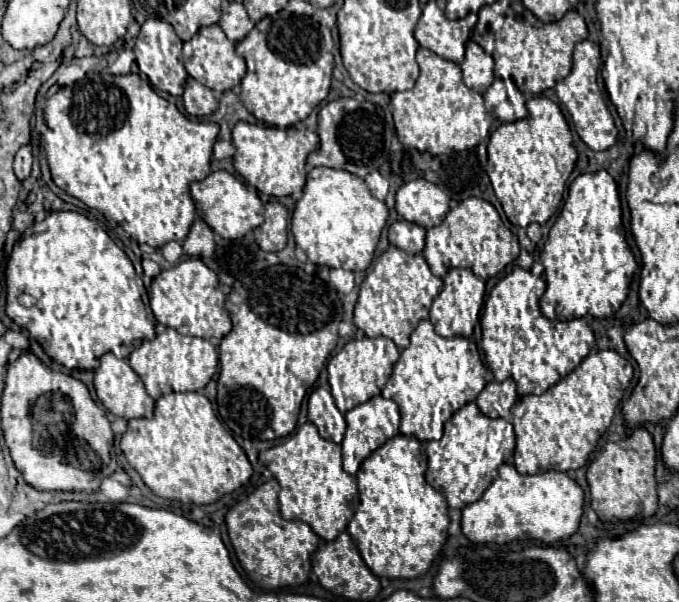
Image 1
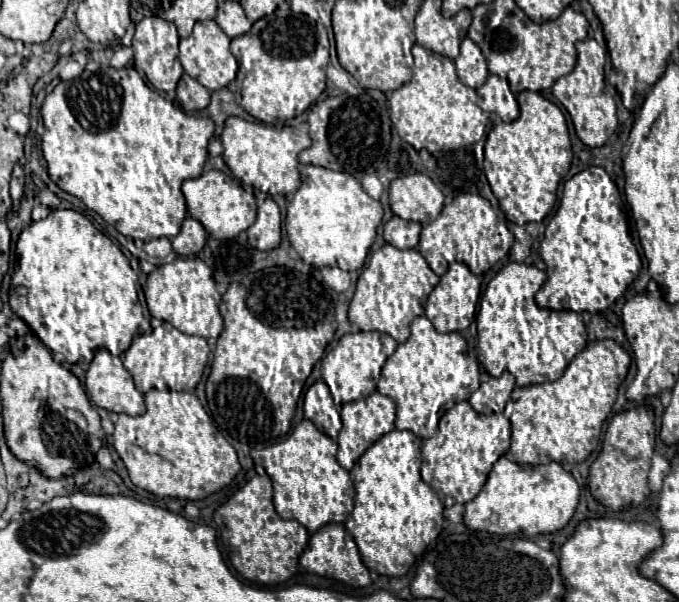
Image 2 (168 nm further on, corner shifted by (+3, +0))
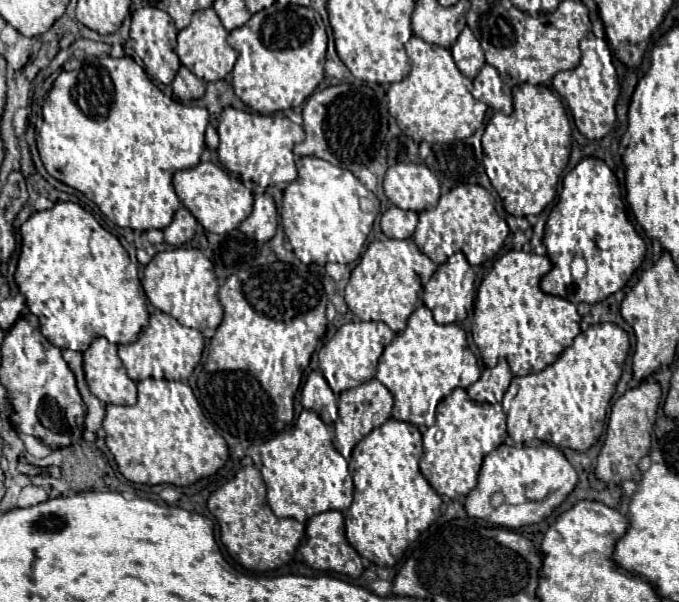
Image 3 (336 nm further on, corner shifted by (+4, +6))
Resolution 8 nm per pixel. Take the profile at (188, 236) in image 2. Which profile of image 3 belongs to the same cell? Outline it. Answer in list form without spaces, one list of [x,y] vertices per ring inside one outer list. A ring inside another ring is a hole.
[[[178,207],[172,223],[162,229],[164,241],[174,247],[188,243],[194,237],[194,231],[196,231],[196,219],[192,217],[192,213],[186,207]]]

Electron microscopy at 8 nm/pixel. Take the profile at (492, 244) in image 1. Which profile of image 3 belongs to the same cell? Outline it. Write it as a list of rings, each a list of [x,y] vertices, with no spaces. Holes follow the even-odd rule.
[[[458,185],[448,195],[440,197],[434,209],[422,211],[414,231],[414,243],[436,265],[442,265],[454,251],[462,251],[470,265],[480,265],[492,259],[508,237],[508,225],[498,217],[492,195],[480,185]]]

